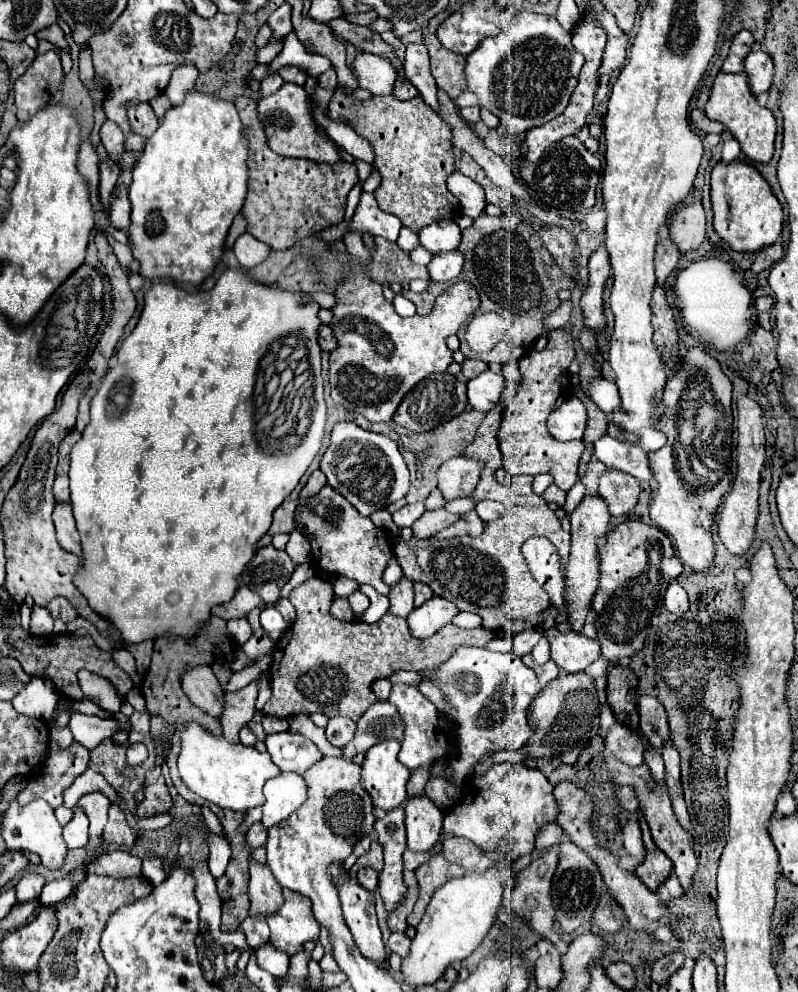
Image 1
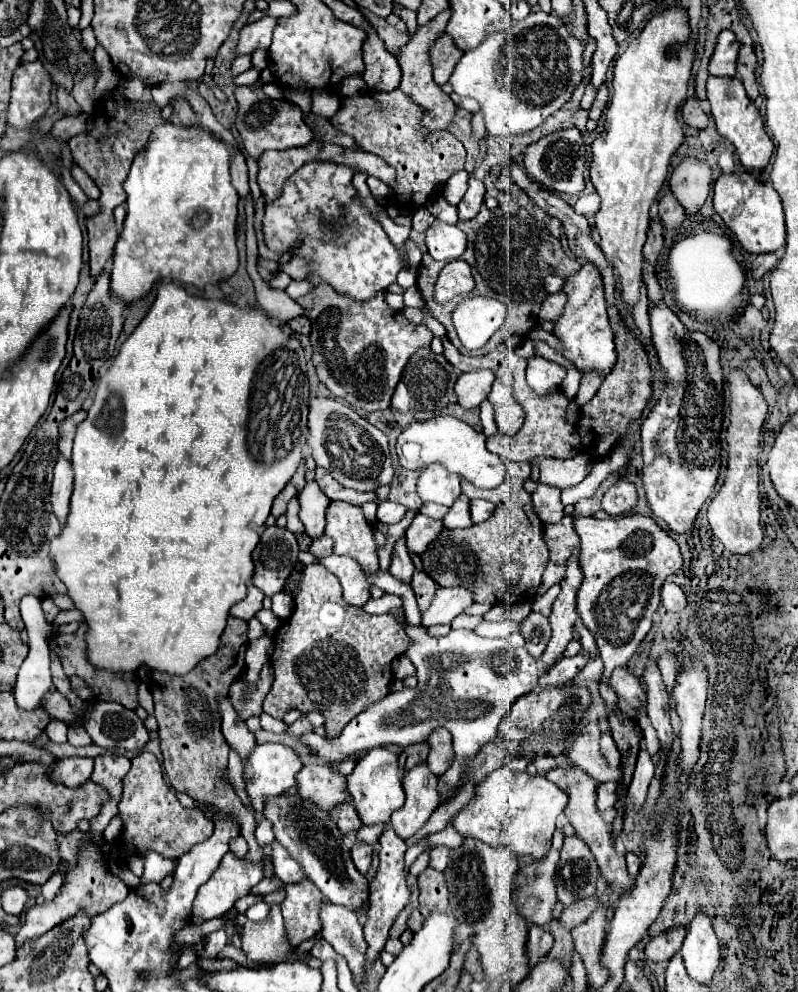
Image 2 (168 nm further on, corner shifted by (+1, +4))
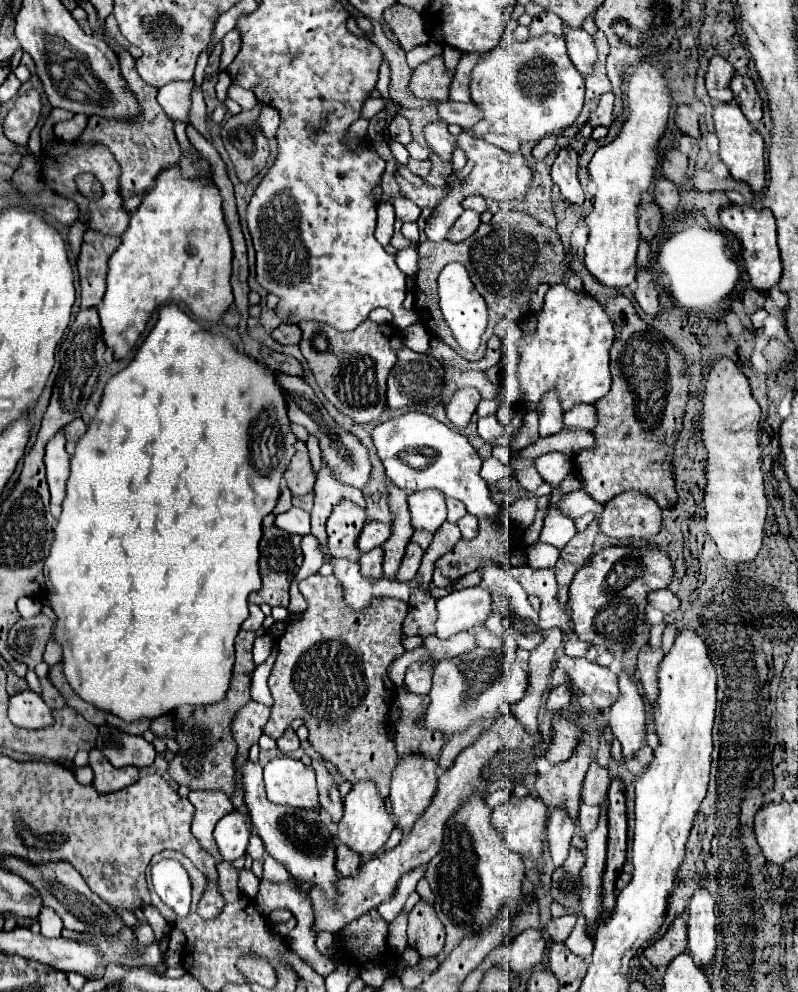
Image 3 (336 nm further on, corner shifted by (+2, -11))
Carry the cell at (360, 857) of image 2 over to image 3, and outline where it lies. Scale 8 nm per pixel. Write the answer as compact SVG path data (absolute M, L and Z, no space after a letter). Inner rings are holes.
M337 842L337 872L341 876L353 876L359 870L361 862L363 862L363 858L357 852L353 852L345 844Z

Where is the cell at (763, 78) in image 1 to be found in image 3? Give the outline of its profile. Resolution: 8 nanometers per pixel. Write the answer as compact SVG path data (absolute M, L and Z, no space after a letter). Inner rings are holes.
M733 76L731 78L731 90L735 96L735 102L743 110L745 118L755 124L763 118L763 100L759 96L759 90L755 82L749 76Z

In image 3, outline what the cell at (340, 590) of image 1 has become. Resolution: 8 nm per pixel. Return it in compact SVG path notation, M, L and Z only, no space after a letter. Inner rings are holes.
M481 586L455 590L437 600L437 638L451 638L463 630L483 626L491 616L491 596Z

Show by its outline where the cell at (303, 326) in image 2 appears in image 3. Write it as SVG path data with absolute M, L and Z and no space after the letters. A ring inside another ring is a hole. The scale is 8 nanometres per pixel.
M279 324L275 330L273 330L273 340L279 342L279 344L299 344L301 340L301 330L299 326L295 324Z

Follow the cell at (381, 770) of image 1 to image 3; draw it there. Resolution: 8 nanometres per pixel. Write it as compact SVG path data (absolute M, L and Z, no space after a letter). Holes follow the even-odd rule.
M359 782L353 786L353 790L343 798L343 818L339 820L337 836L339 840L349 846L351 850L359 852L361 856L373 856L377 854L383 844L389 838L389 832L393 830L395 820L385 808L385 800L379 796L373 782Z

